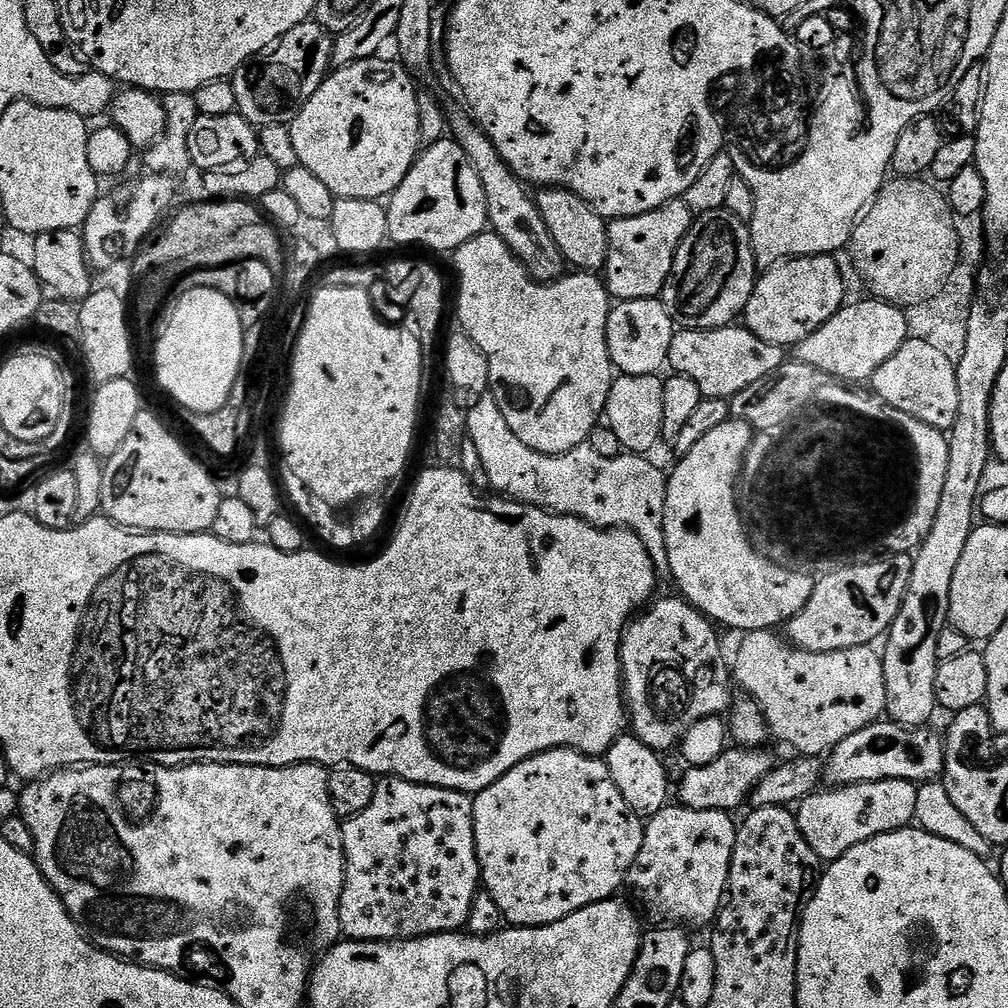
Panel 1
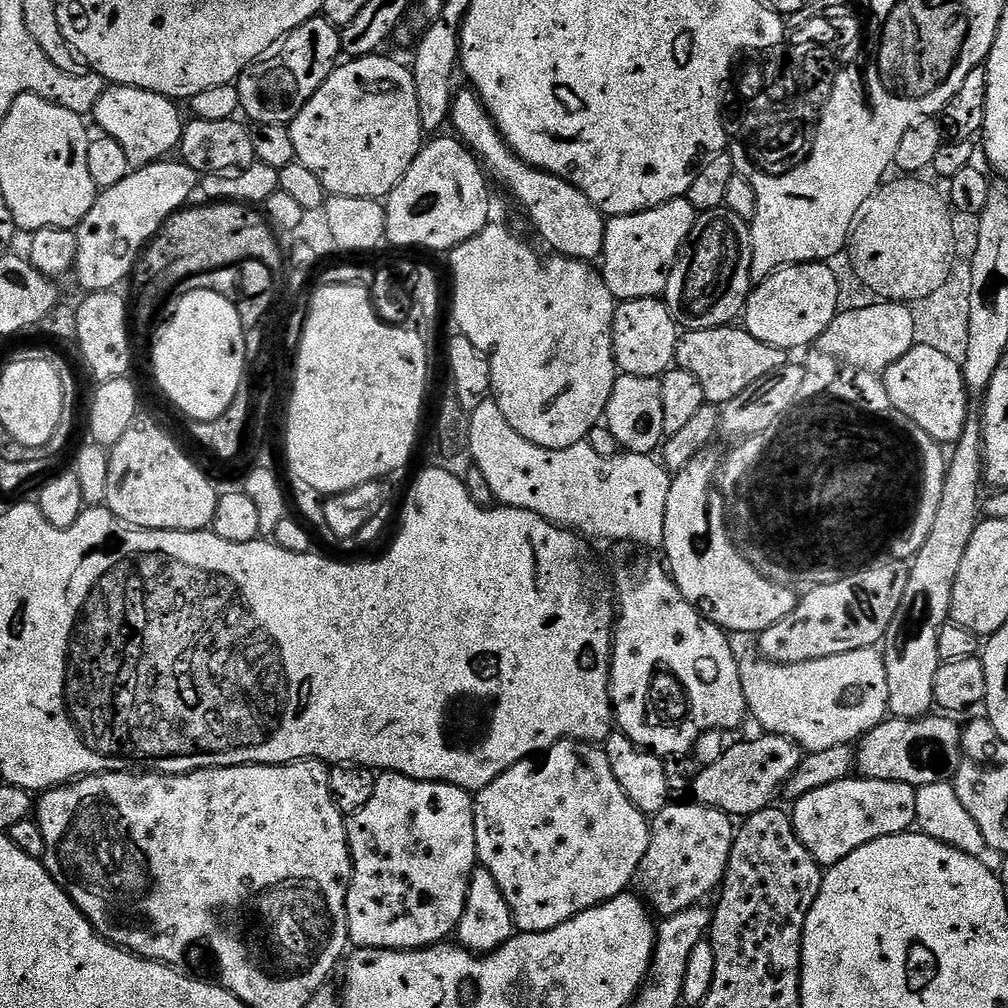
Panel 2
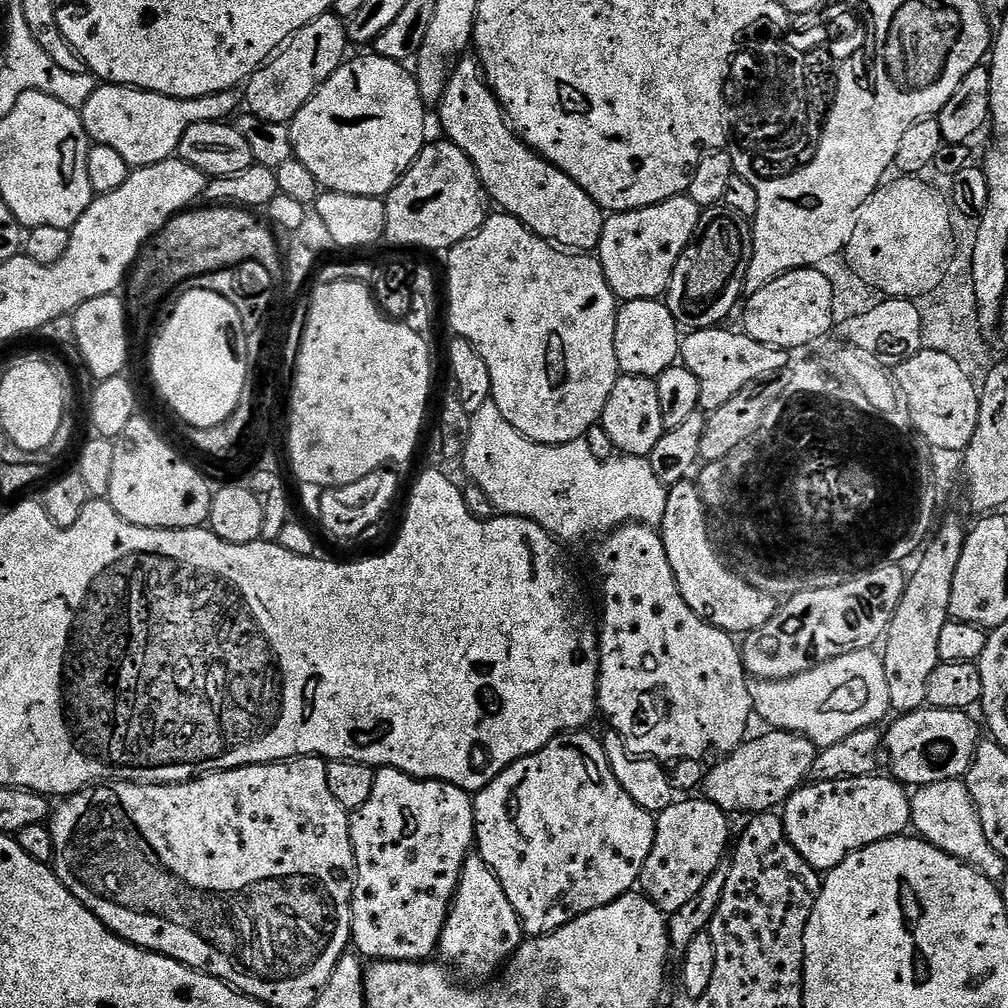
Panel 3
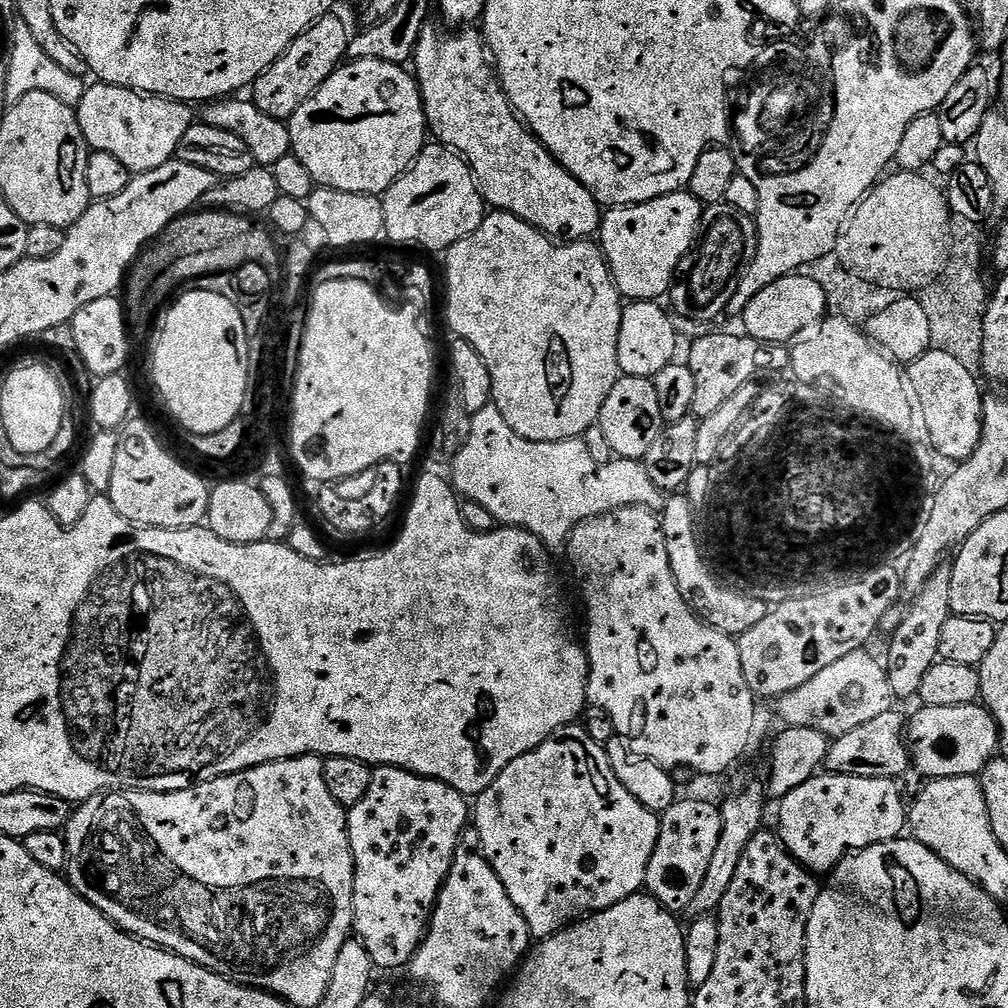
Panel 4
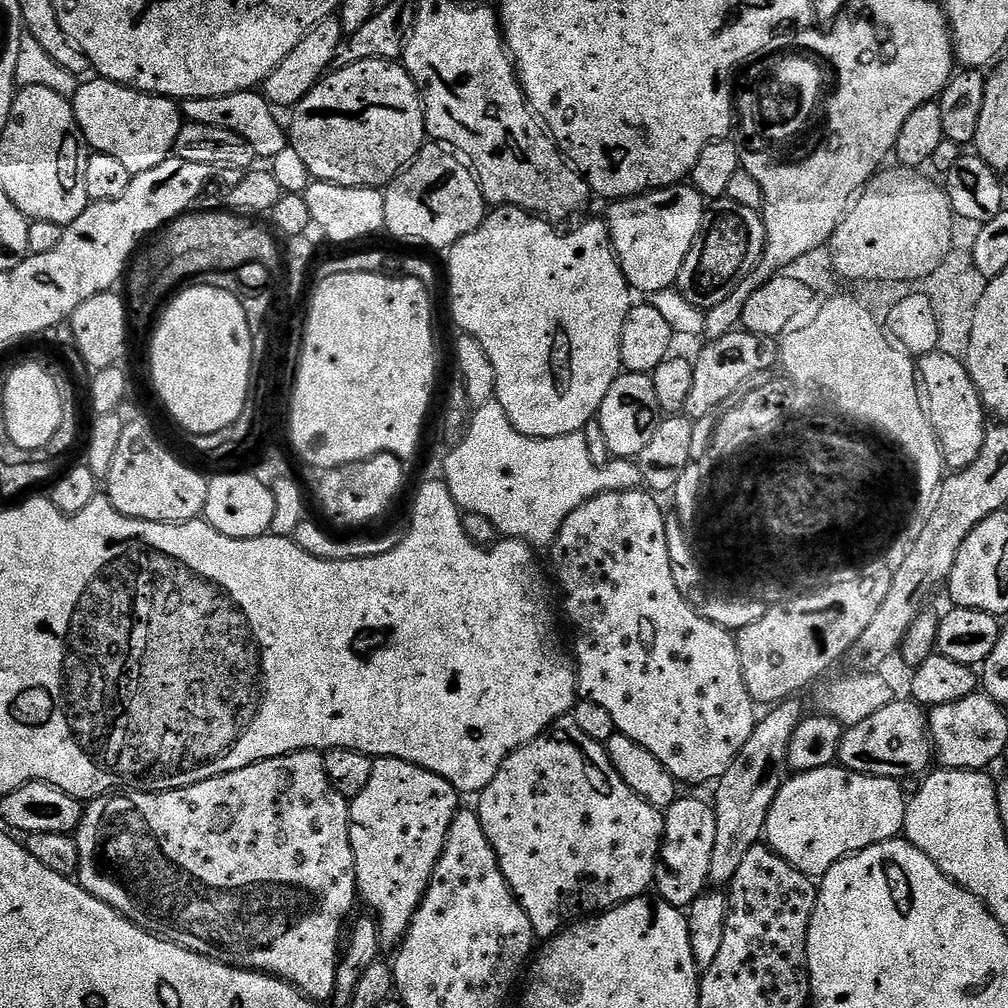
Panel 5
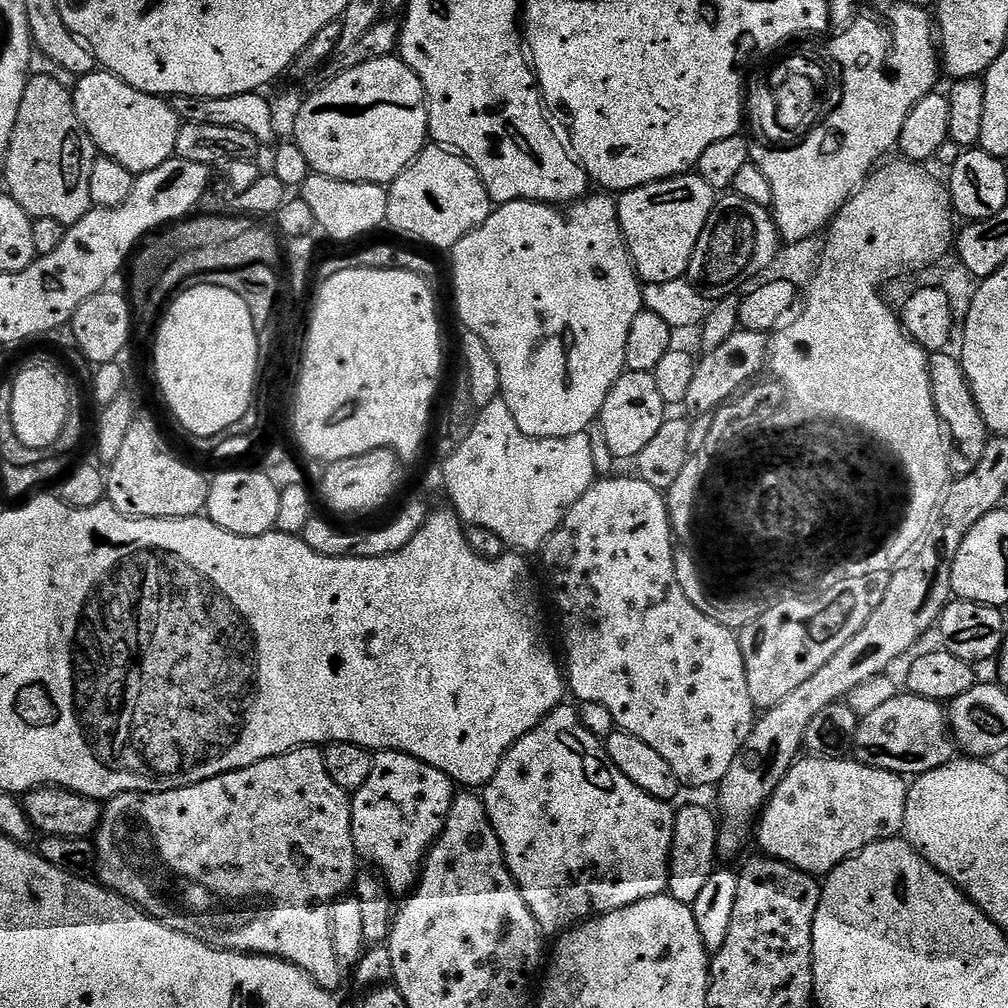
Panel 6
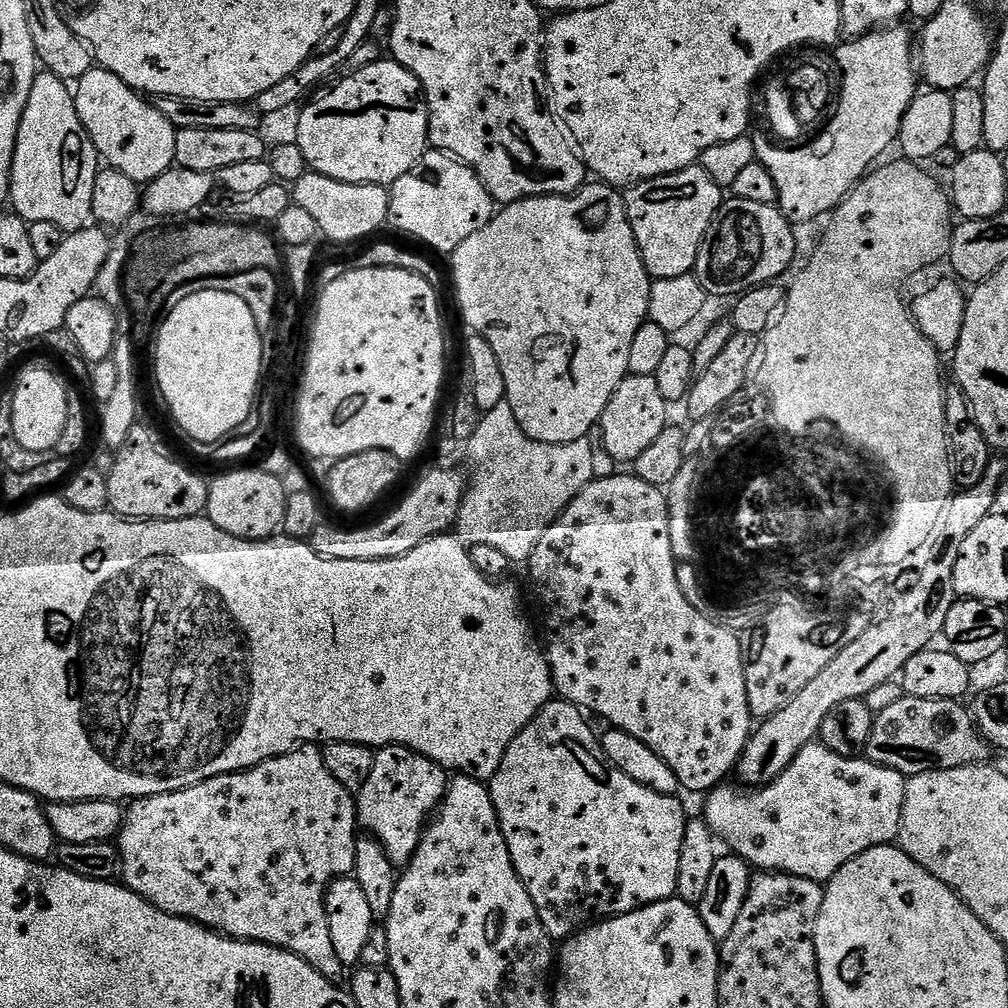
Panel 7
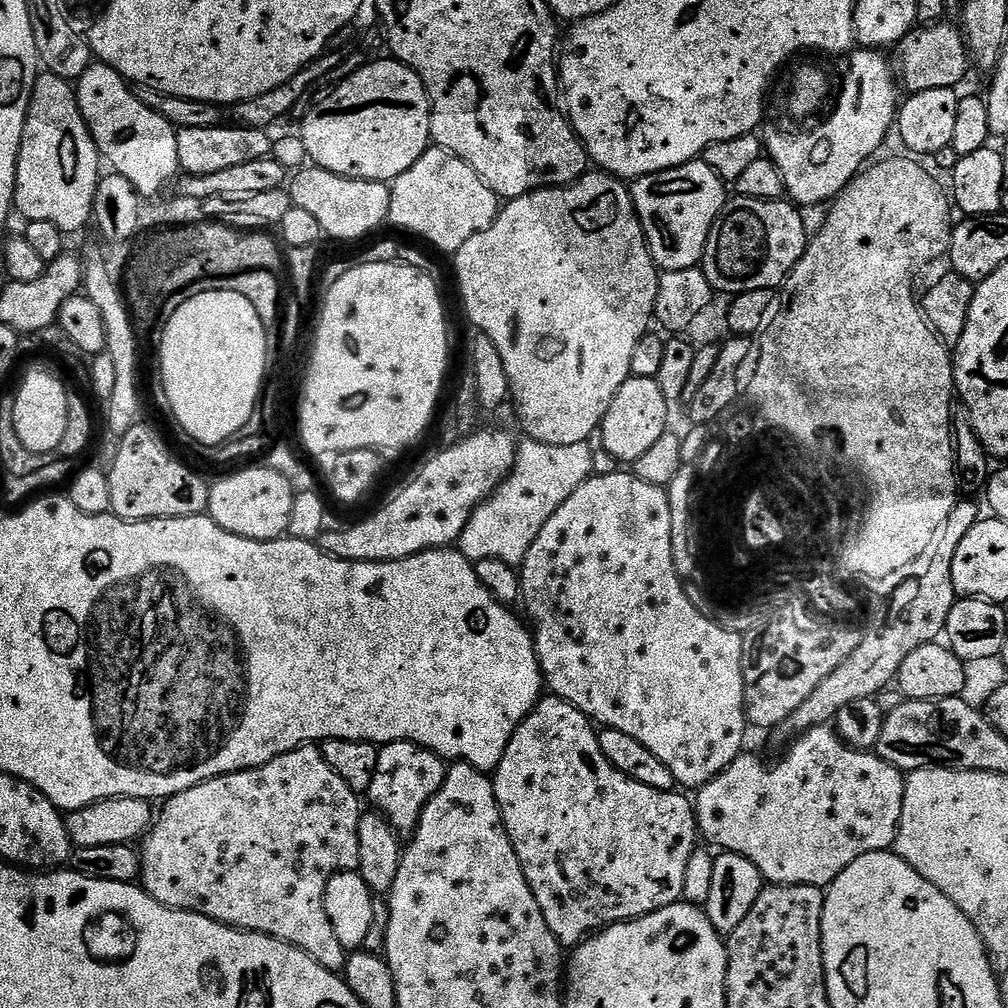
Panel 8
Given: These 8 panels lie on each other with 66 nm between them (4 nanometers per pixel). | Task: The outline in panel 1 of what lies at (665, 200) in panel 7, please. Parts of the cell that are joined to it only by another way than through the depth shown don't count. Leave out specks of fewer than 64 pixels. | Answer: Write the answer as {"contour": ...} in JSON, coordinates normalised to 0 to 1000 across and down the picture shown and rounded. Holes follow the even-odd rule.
{"contour":[[[678,197],[666,198],[641,212],[622,214],[603,223],[603,261],[597,267],[601,285],[612,299],[646,298],[663,284],[673,244],[688,217]]]}

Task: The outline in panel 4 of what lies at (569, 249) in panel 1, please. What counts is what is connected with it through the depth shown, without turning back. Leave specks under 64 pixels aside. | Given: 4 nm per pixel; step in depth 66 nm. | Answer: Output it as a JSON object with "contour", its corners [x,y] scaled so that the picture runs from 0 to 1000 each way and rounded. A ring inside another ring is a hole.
{"contour":[[[425,26],[421,29],[411,55],[411,74],[417,85],[417,94],[421,97],[421,118],[428,134],[430,131],[433,134],[430,136],[436,142],[455,151],[463,159],[464,166],[476,184],[481,203],[518,216],[553,240],[590,235],[595,229],[597,204],[587,195],[585,188],[581,188],[581,185],[569,177],[569,173],[563,171],[549,157],[540,142],[512,114],[511,107],[496,83],[496,76],[477,33],[472,30],[452,30],[449,36],[439,36],[429,28]]]}

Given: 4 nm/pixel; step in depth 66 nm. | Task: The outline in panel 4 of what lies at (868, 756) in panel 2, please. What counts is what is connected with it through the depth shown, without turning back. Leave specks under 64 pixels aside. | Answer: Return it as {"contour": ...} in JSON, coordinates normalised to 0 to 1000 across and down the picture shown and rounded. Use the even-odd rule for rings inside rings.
{"contour":[[[975,697],[958,700],[913,700],[899,718],[903,758],[921,774],[943,770],[966,770],[989,749],[992,721]]]}

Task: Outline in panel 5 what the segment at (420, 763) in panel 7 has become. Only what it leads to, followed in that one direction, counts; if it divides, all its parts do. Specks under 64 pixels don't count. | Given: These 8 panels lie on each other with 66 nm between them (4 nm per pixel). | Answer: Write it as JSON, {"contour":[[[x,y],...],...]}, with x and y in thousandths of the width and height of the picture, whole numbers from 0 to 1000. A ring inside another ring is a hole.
{"contour":[[[382,750],[370,753],[367,776],[359,788],[347,794],[347,839],[351,843],[353,883],[364,904],[373,911],[377,924],[377,936],[389,942],[401,932],[409,918],[411,907],[421,893],[429,874],[431,859],[444,834],[444,824],[450,815],[457,791],[451,780],[435,768],[395,752]]]}

